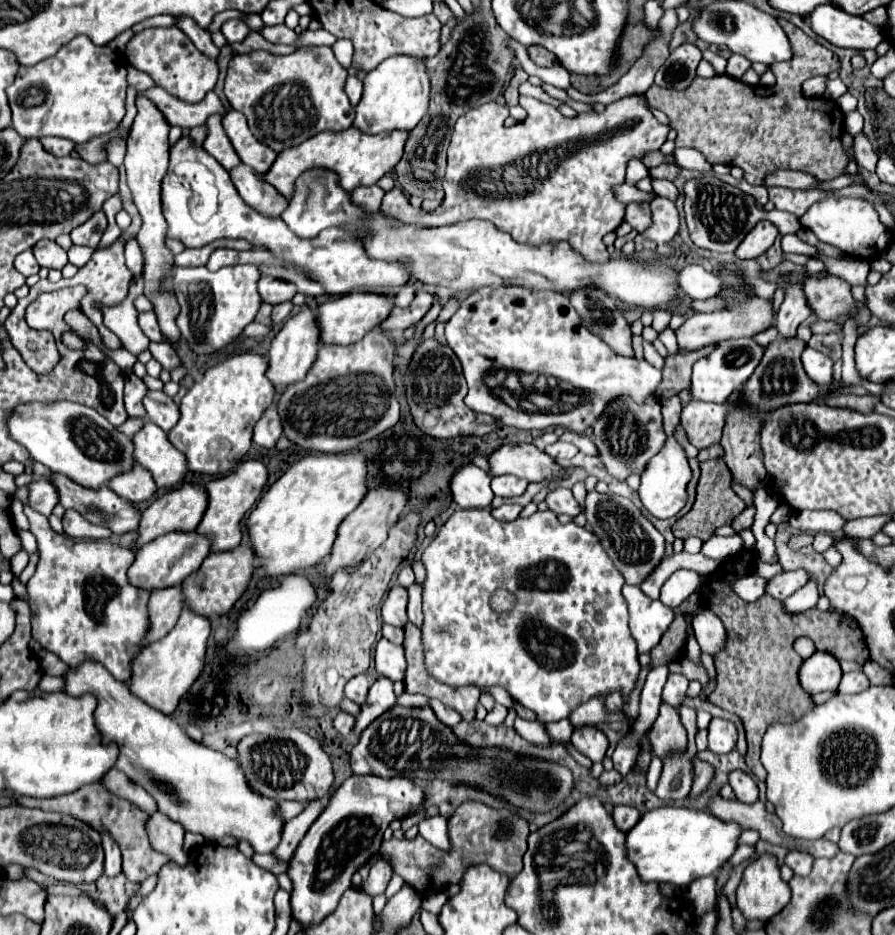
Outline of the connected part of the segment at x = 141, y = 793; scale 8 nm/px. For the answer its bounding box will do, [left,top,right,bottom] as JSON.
[101,768,157,814]

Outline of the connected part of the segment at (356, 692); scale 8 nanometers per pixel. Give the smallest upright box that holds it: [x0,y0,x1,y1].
[345,674,369,704]

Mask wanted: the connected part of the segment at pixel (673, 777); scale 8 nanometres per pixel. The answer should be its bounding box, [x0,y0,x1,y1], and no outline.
[655,706,697,800]

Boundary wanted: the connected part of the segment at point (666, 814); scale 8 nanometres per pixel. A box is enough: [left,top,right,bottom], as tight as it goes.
[627,806,741,888]

